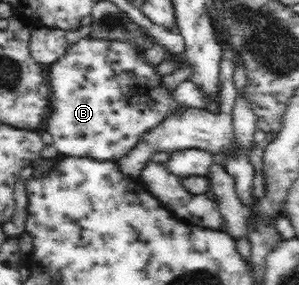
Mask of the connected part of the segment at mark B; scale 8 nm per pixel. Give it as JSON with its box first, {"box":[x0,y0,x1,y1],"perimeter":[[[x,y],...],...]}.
{"box":[47,39,177,162],"perimeter":[[[80,39],[70,44],[67,52],[48,66],[49,86],[52,93],[52,113],[47,132],[53,137],[54,149],[61,157],[93,157],[100,161],[118,162],[136,143],[136,135],[156,125],[164,113],[177,103],[166,88],[160,86],[153,65],[144,61],[138,51],[122,41]]]}

